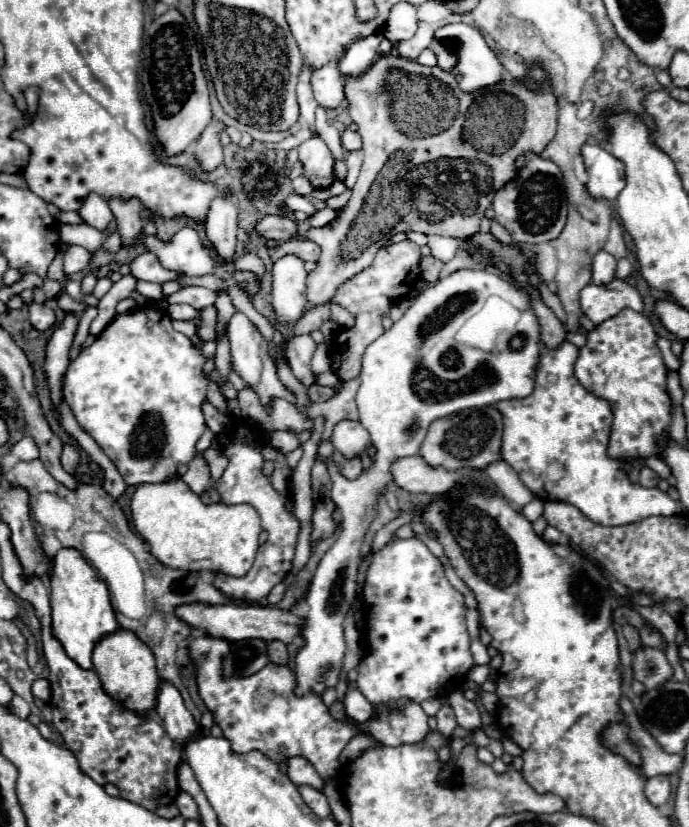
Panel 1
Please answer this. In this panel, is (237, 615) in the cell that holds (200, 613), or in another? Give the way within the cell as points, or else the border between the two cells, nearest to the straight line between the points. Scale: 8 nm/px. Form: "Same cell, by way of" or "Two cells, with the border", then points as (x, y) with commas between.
Same cell, by way of (217, 621)

